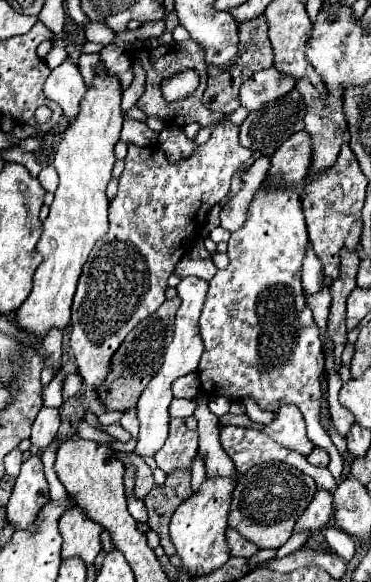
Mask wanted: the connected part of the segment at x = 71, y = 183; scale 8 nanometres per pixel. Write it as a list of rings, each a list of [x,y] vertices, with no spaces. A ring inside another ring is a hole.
[[[95,71],[93,83],[87,85],[87,91],[79,103],[77,117],[69,123],[69,127],[63,133],[61,143],[57,145],[53,153],[53,167],[59,173],[59,187],[55,191],[55,199],[49,207],[49,217],[43,221],[43,233],[37,243],[37,253],[43,255],[43,263],[37,267],[33,277],[33,291],[25,299],[25,303],[17,311],[17,323],[23,331],[27,331],[33,337],[45,337],[51,327],[65,329],[71,321],[71,299],[75,295],[79,271],[83,263],[87,261],[89,251],[93,249],[95,241],[101,239],[107,233],[107,183],[111,179],[111,171],[115,165],[115,153],[113,147],[119,141],[119,133],[123,127],[123,111],[121,111],[121,83],[117,77],[111,77],[109,73]]]

